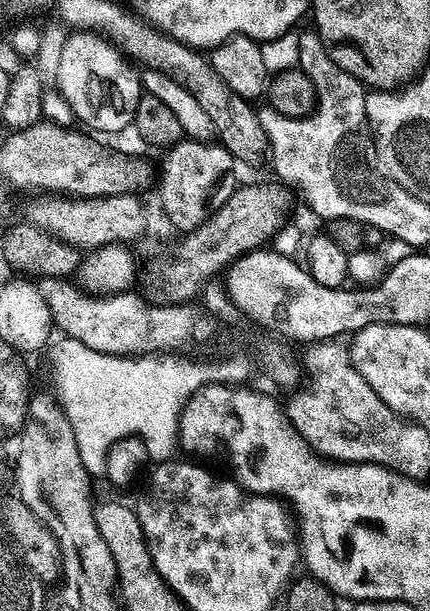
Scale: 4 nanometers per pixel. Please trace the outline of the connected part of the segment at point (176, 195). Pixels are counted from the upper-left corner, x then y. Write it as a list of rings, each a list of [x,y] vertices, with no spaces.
[[[189,137],[178,140],[162,155],[159,173],[160,207],[167,214],[172,225],[186,233],[197,228],[211,213],[209,201],[217,183],[235,165],[235,158],[219,143],[205,143],[203,139]]]

